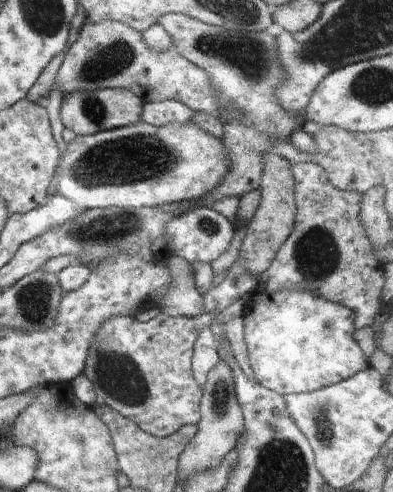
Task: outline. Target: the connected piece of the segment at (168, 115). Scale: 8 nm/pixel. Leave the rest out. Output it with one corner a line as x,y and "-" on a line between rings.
164,100
144,103
140,121
153,126
186,126
194,122
194,116
196,110
192,110
190,106
178,100

